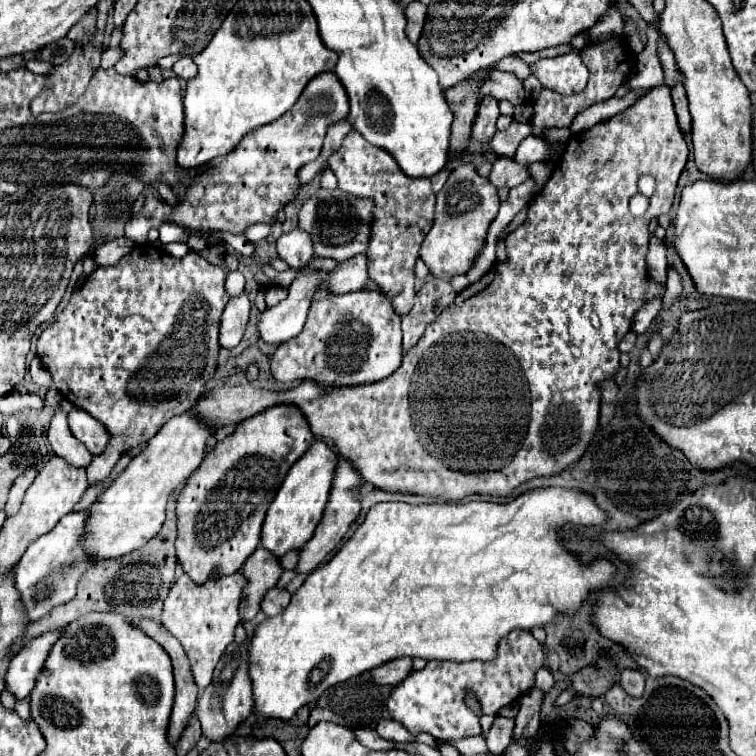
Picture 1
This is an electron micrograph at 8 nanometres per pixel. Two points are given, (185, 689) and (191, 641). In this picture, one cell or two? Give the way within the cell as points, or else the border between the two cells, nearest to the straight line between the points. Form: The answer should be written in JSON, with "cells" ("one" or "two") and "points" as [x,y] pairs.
{"cells":"two","points":[[159,622],[163,625],[163,628],[166,628],[182,644],[190,660],[195,684],[199,687],[200,691]]}

